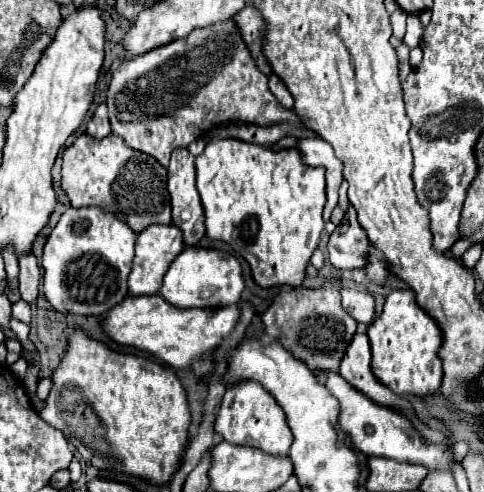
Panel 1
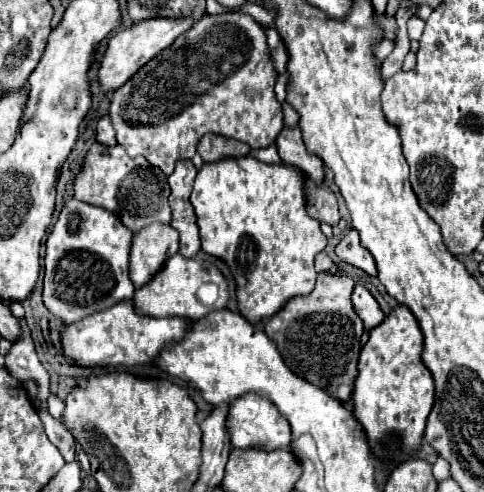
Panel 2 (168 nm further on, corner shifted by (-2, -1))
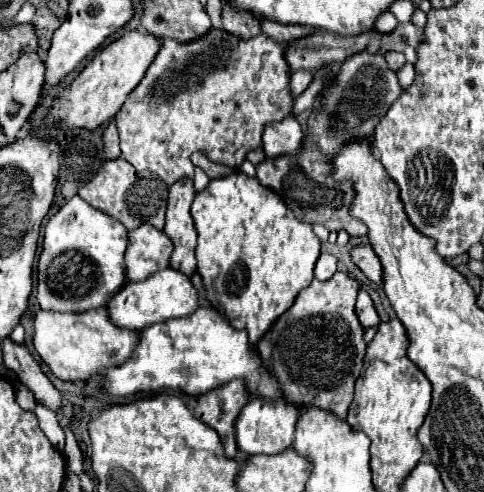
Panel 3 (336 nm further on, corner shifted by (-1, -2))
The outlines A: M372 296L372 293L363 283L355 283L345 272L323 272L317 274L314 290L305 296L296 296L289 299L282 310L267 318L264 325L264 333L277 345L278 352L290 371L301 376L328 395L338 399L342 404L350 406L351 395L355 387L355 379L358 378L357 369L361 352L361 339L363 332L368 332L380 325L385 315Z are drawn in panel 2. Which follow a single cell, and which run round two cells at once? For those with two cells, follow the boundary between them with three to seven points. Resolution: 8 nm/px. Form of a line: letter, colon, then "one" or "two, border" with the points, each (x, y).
A: two, border (355, 283), (350, 300), (353, 311), (362, 321), (365, 329)

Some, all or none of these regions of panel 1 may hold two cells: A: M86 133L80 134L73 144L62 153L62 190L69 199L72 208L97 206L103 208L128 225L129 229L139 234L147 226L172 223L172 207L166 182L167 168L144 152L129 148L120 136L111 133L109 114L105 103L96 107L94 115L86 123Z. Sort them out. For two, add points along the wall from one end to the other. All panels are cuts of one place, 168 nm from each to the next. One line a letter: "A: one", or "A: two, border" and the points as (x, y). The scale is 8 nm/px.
A: two, border (86, 133), (98, 138), (111, 133)

